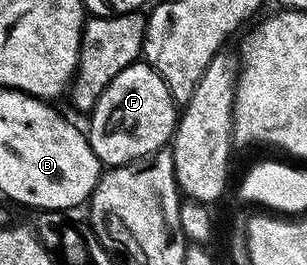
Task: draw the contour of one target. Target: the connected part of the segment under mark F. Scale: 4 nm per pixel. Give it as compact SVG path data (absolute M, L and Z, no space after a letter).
M135 62L120 70L120 74L108 82L94 111L89 113L91 148L103 165L130 164L167 147L178 125L179 115L179 105L174 103L164 78L160 78L150 64Z

